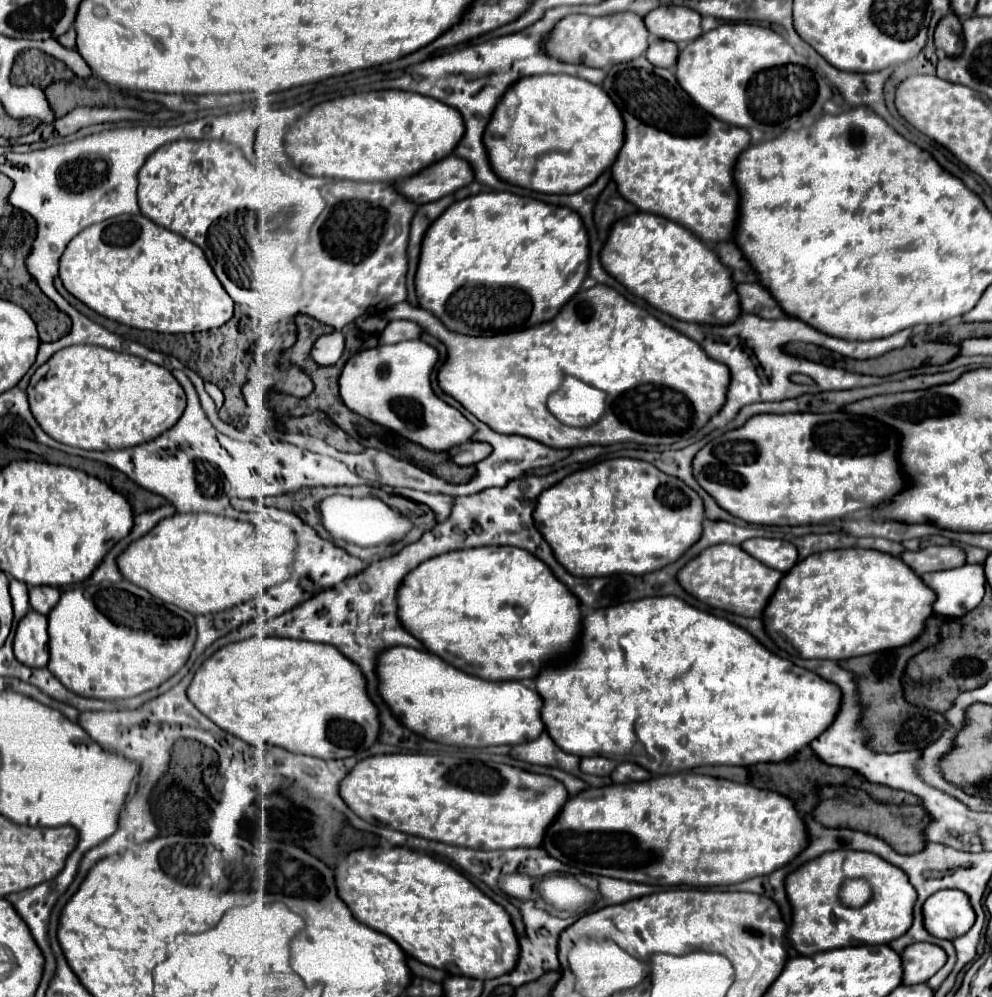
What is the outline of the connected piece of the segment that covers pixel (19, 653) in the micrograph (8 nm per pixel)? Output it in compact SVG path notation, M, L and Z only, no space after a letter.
M26 613L14 633L14 655L30 667L46 667L48 663L48 619L42 613Z

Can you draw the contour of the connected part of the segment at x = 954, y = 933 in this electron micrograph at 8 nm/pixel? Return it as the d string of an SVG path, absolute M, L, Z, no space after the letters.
M956 889L930 895L922 907L922 917L930 935L948 941L968 933L976 919L970 899Z

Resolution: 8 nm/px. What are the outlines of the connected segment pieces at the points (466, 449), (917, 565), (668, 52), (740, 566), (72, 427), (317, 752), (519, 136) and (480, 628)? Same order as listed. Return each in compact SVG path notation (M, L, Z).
M466 441L458 447L452 447L448 453L456 465L474 465L476 461L482 461L490 455L492 447L488 443L478 441Z
M952 545L942 547L926 547L922 551L904 551L900 555L900 561L904 561L916 575L928 573L928 571L942 571L942 569L954 569L966 563L966 557L962 549Z
M656 39L648 51L646 51L646 59L652 65L662 65L662 67L674 67L676 59L678 59L678 45L672 41L664 41L664 39Z
M720 543L706 547L694 559L690 559L676 573L676 579L688 595L714 609L724 609L744 617L762 617L762 609L772 597L778 581L782 579L782 573L762 565L738 545Z
M72 345L56 351L44 365L34 371L26 393L30 401L30 411L38 425L44 429L44 433L64 445L92 451L126 449L146 443L158 437L162 431L170 429L186 407L184 389L178 385L168 369L142 357L108 351L94 345Z
M250 637L228 643L210 655L194 673L186 689L188 699L220 729L236 735L248 745L270 743L292 753L304 753L320 759L344 759L368 749L380 729L378 711L364 689L364 677L356 665L350 665L338 649L312 641L282 637Z
M530 75L500 97L484 133L484 147L498 179L540 193L578 193L614 163L622 147L622 117L602 87L572 75Z
M474 547L430 557L410 571L398 587L398 619L426 651L438 655L460 671L488 681L532 679L540 669L560 655L576 649L580 637L580 603L546 567L528 551L518 547Z

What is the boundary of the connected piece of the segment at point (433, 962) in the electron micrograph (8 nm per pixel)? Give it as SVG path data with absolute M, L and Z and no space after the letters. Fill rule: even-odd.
M362 847L338 859L334 881L338 897L348 905L348 909L352 909L358 921L388 935L410 957L424 965L480 981L494 979L508 973L508 969L514 969L514 961L518 959L518 939L510 915L444 861L406 847Z

